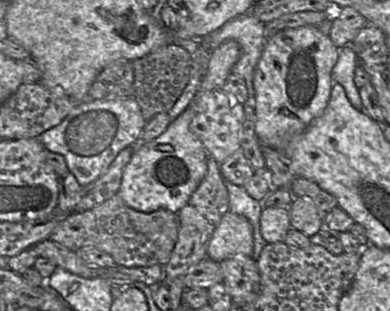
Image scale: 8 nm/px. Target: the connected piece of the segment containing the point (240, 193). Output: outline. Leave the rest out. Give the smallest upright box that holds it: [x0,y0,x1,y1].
[224,180,267,261]

